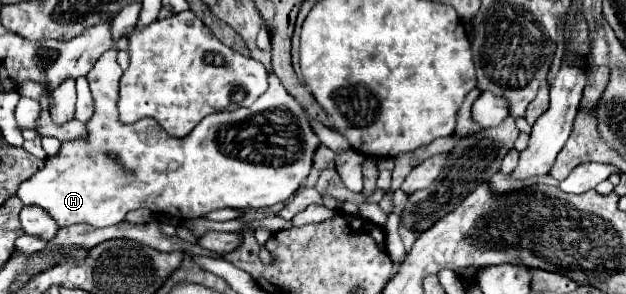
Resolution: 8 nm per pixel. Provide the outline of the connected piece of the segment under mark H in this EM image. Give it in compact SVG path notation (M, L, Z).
M111 49L111 51L105 51L95 67L87 73L87 81L89 81L89 87L91 87L91 95L93 95L93 115L91 119L85 123L87 127L87 137L83 139L73 139L73 141L63 141L61 143L61 149L57 155L53 157L45 157L45 165L43 169L39 169L31 179L23 181L17 195L19 199L23 201L23 205L39 205L43 207L45 211L49 211L57 225L59 227L67 227L67 225L73 225L73 223L91 223L93 227L107 227L107 225L115 225L119 221L125 219L127 211L131 209L139 209L139 207L147 207L147 209L155 209L153 213L167 213L167 215L175 215L179 219L195 219L195 217L201 217L209 211L215 211L215 209L225 209L225 207L231 207L231 209L261 209L261 207L271 207L271 205L277 205L277 203L283 203L287 201L301 185L301 181L309 175L311 171L311 159L313 159L313 153L315 149L321 145L319 139L315 137L315 133L311 131L309 127L309 117L305 115L305 111L301 109L301 105L285 91L285 87L281 85L279 77L275 73L271 73L271 85L269 89L265 91L265 95L259 97L259 101L249 107L249 109L235 109L235 111L225 111L225 113L211 113L207 117L203 117L199 121L199 125L183 139L171 139L171 135L167 135L163 131L163 127L159 127L159 123L155 123L155 119L139 119L139 123L119 123L119 111L117 111L117 101L119 101L119 79L121 79L121 67L117 63L117 49Z

